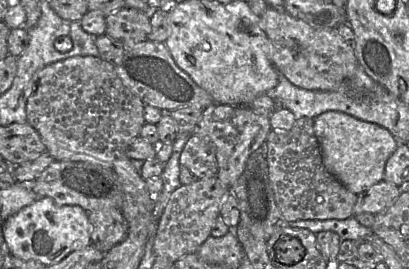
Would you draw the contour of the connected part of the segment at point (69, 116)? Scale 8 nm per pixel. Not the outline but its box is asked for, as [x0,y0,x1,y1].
[26,56,155,222]

